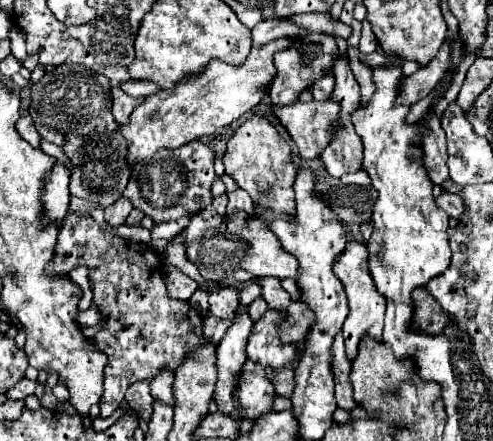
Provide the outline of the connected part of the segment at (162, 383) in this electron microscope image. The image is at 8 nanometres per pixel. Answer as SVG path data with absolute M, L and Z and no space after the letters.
M162 370L150 384L152 388L152 396L156 400L160 400L162 404L170 404L174 406L174 396L172 396L172 380L174 380L174 374L168 372L168 370Z

